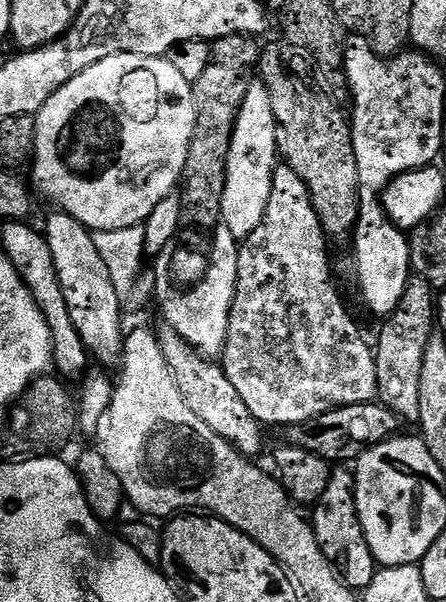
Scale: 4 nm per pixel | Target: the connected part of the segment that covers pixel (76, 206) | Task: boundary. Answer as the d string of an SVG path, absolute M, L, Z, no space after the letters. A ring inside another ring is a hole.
M120 54L119 56L113 56L112 58L104 58L100 62L88 66L88 70L76 74L76 78L72 78L64 86L60 86L60 90L56 90L56 94L52 94L52 98L48 98L48 102L44 102L42 109L34 116L34 147L32 149L34 176L38 180L46 180L46 196L52 203L54 203L53 207L65 212L67 216L71 216L76 220L76 222L83 224L85 228L89 228L91 233L103 232L104 230L124 230L128 226L136 226L137 224L145 225L146 220L152 214L152 210L156 210L156 206L160 206L160 202L165 200L167 196L171 195L171 193L179 187L182 179L184 162L187 158L188 146L194 137L194 114L192 111L192 104L187 97L186 100L182 97L182 88L184 89L184 82L180 78L176 66L170 59L161 56L141 56L140 54Z

